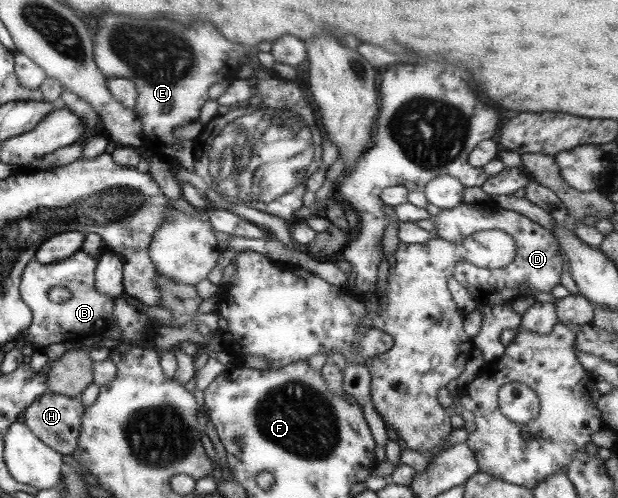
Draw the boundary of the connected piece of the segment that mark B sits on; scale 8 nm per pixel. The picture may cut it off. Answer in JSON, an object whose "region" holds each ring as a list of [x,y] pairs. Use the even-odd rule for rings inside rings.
{"region":[[[80,250],[54,263],[40,263],[34,258],[27,262],[20,276],[18,292],[21,301],[31,310],[32,320],[23,343],[31,345],[34,350],[45,350],[57,342],[79,342],[89,334],[102,335],[107,327],[114,324],[114,299],[95,291],[95,264],[96,257]],[[53,287],[64,288],[70,298],[60,304],[50,302],[47,292]]]}

